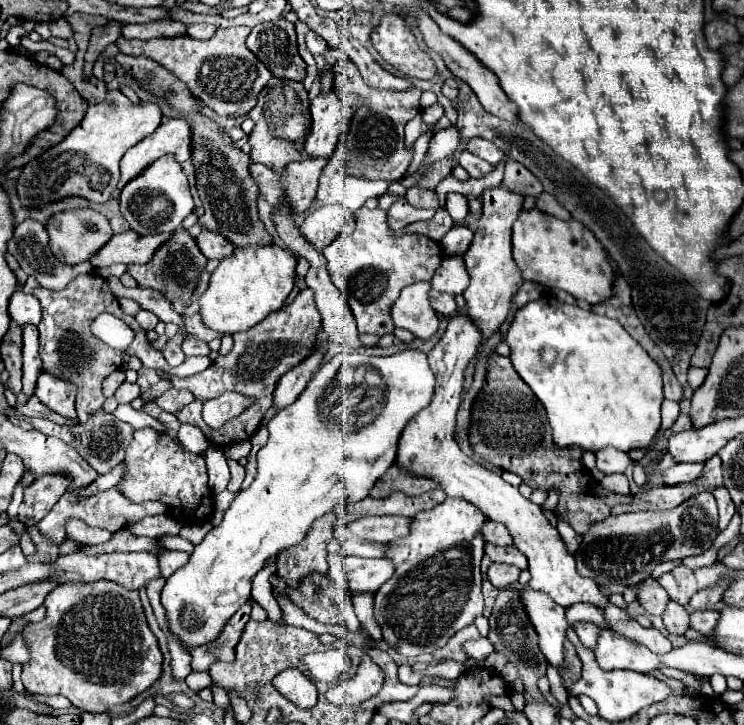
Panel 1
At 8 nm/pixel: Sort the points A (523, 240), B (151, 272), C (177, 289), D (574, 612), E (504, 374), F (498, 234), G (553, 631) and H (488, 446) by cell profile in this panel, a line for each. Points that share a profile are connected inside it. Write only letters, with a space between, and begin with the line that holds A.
A
B C
D
E H
F
G

